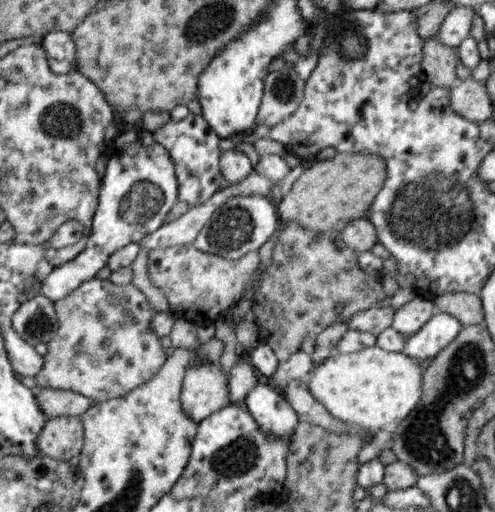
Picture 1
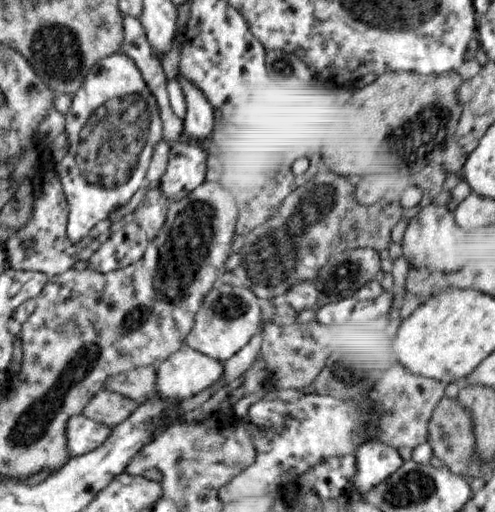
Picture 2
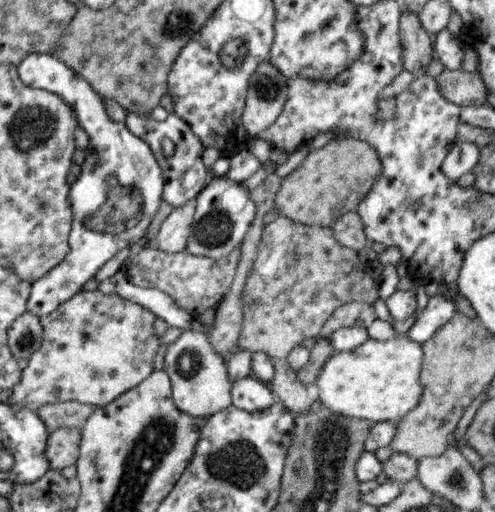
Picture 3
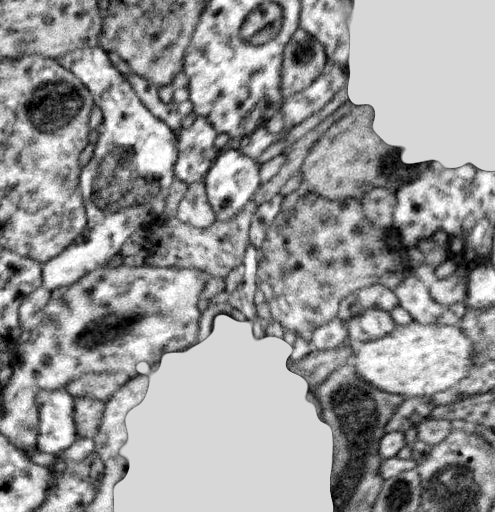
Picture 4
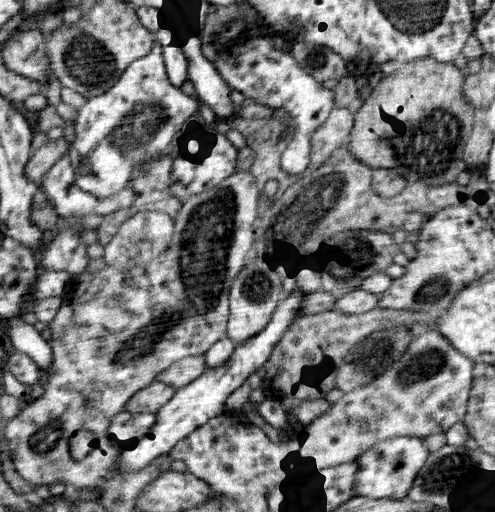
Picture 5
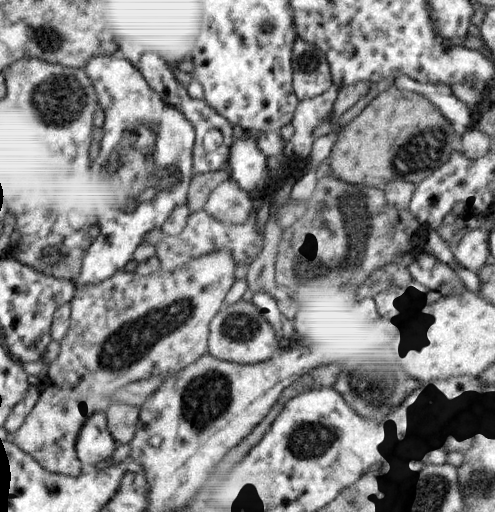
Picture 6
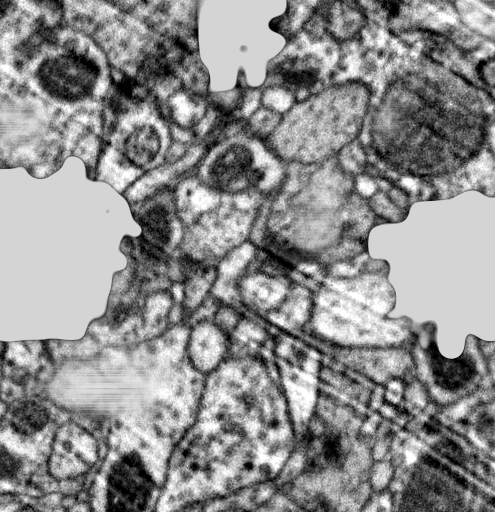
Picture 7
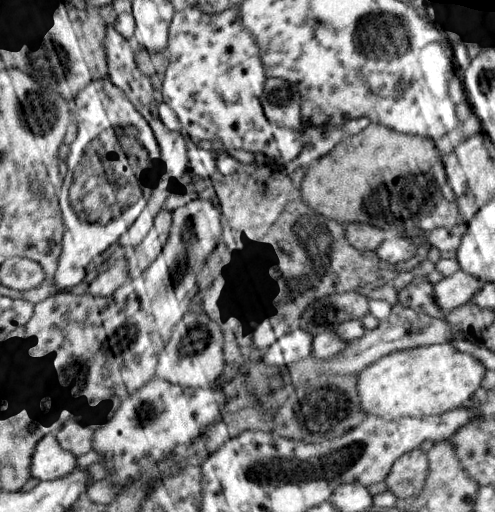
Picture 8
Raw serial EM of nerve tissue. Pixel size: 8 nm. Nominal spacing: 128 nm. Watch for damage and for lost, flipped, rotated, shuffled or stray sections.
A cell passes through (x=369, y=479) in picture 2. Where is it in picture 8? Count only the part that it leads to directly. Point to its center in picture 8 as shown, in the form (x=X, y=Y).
(x=351, y=500)

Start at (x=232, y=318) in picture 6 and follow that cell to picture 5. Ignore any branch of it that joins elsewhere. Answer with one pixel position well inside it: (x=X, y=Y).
(x=253, y=300)

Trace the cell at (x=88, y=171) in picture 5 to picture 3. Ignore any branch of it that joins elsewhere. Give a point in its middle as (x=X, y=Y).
(x=121, y=188)

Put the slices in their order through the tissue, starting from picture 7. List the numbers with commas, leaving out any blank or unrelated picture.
7, 1, 3, 4, 6, 8, 2, 5

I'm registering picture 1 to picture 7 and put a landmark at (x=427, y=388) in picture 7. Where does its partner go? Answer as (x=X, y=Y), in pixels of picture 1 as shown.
(x=407, y=472)

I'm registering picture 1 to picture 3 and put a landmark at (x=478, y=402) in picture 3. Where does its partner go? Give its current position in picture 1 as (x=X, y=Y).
(x=483, y=414)

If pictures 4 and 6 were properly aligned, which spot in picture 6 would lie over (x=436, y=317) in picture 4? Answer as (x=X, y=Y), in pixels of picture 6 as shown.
(x=449, y=289)

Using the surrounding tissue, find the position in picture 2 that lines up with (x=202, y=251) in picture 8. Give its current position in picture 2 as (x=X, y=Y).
(x=210, y=236)

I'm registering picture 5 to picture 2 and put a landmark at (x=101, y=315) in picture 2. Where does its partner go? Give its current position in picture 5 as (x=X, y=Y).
(x=134, y=309)

